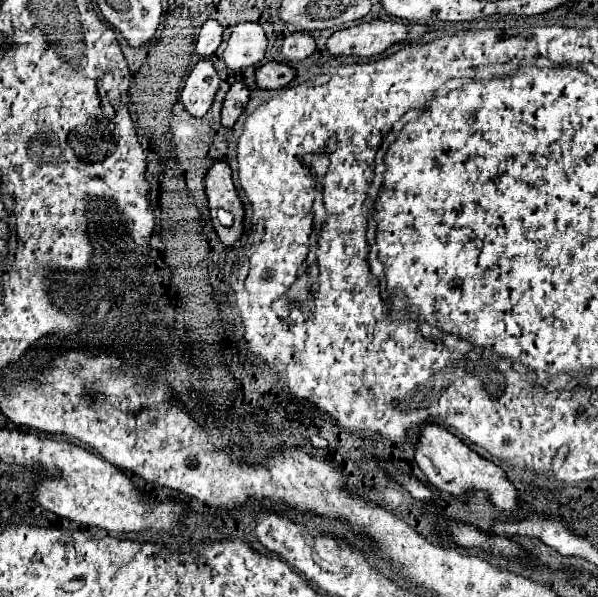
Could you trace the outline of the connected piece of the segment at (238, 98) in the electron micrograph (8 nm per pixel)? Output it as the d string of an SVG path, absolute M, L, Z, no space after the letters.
M241 81L231 83L223 107L221 107L221 123L223 127L233 127L233 123L237 121L237 117L243 113L245 105L249 101L249 91Z

